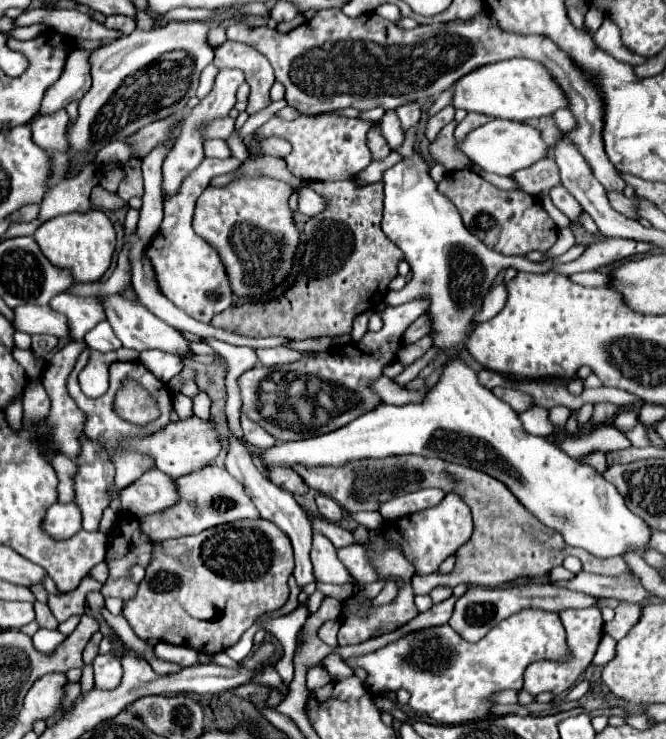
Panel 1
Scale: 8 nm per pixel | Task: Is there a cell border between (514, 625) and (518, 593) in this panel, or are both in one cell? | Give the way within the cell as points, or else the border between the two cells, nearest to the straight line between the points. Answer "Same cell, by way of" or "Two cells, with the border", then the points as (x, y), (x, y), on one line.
Two cells, with the border (461, 636), (467, 642), (475, 643), (484, 638), (489, 633), (489, 630), (492, 630), (499, 622), (527, 608), (558, 613)

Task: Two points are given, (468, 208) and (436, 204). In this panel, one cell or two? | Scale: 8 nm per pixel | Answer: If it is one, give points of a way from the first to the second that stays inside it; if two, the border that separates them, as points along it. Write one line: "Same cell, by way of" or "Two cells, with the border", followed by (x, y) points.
Two cells, with the border (438, 183), (438, 191), (457, 207), (465, 228), (473, 236), (476, 236), (491, 250), (496, 250), (505, 256), (523, 255)

